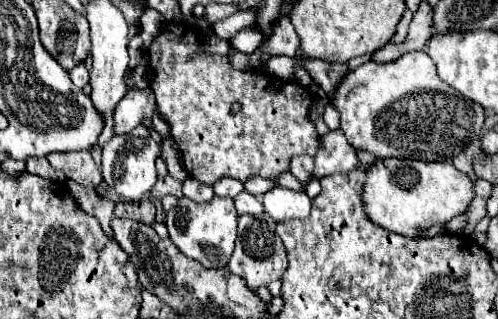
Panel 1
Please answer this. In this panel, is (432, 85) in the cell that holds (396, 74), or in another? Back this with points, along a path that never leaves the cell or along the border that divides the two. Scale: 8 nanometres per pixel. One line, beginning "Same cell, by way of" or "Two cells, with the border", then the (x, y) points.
Same cell, by way of (414, 81)

